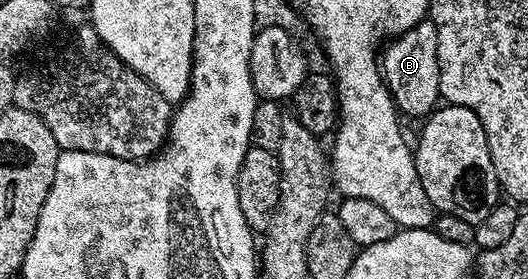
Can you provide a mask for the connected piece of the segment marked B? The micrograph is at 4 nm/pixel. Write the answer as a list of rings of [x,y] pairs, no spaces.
[[[424,19],[412,29],[394,38],[382,50],[381,72],[383,82],[386,83],[391,97],[395,100],[395,108],[399,110],[400,114],[404,118],[426,118],[427,114],[432,112],[441,101],[439,68],[437,67],[437,27],[435,24],[430,19]]]

